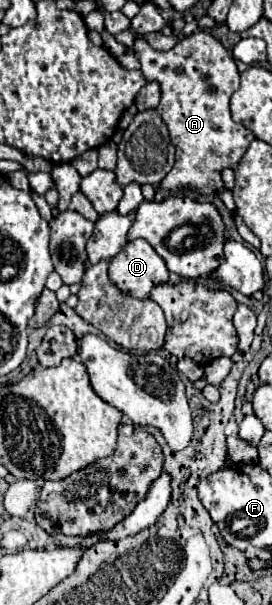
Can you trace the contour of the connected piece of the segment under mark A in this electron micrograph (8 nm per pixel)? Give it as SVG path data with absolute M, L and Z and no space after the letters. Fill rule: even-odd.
M206 31L184 37L170 51L156 51L142 39L134 41L134 49L144 77L160 83L162 99L156 111L168 125L176 147L176 163L160 185L166 191L190 185L200 193L216 193L222 187L222 169L236 167L236 161L240 161L254 139L252 131L230 117L228 101L240 79L232 55Z

